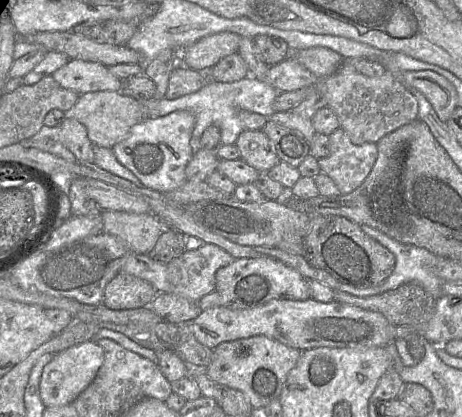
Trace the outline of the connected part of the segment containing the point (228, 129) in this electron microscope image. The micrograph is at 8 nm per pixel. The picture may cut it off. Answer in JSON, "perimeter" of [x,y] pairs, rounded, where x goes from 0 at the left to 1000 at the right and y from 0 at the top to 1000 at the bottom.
{"perimeter":[[[535,182],[517,194],[481,199],[470,194],[446,194],[439,209],[420,223],[387,233],[377,240],[351,235],[327,237],[305,245],[316,264],[318,281],[357,278],[381,266],[407,266],[422,281],[422,300],[416,319],[416,345],[420,355],[431,353],[431,336],[455,300],[476,309],[476,345],[509,345],[515,326],[526,314],[517,285],[519,266],[541,266],[574,281],[595,271],[593,245],[604,221],[576,197],[565,197],[545,182]]]}

